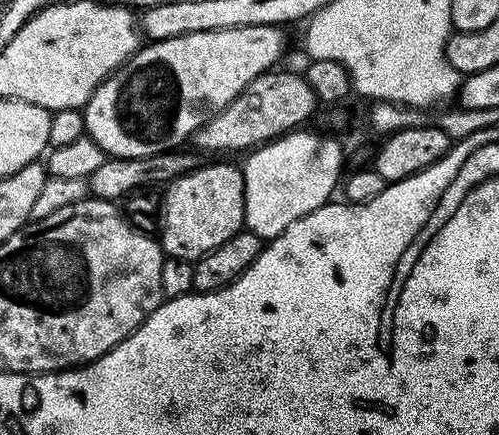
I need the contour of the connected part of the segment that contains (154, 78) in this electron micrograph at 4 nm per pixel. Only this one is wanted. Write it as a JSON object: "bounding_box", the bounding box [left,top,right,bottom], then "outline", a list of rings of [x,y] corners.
{"bounding_box":[82,25,284,158],"outline":[[[242,25],[238,29],[198,31],[178,35],[174,39],[148,41],[124,62],[94,91],[82,112],[84,132],[94,139],[109,158],[153,157],[181,148],[184,140],[195,138],[196,132],[214,115],[218,115],[255,77],[269,72],[284,53],[283,28],[274,25]]]}

